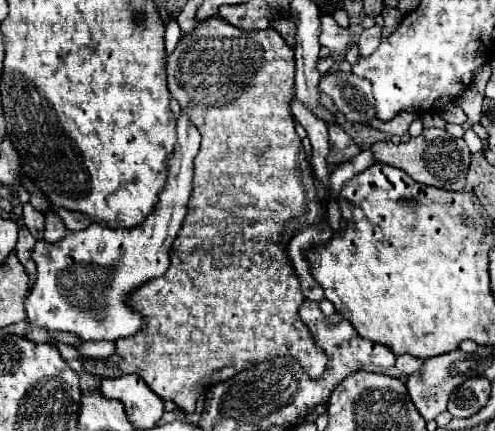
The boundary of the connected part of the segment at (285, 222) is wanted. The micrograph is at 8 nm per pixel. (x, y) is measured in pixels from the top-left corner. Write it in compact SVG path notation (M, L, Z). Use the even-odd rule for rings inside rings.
M210 17L210 19L202 21L190 35L180 37L176 49L166 57L166 77L168 77L168 89L170 89L172 97L180 103L180 109L188 115L192 125L202 135L200 153L194 159L194 189L192 189L192 197L188 203L188 215L170 247L170 267L168 267L166 275L150 279L148 283L140 285L138 289L134 289L128 295L128 307L144 317L142 329L134 337L118 339L116 353L112 357L96 359L96 361L88 359L84 363L84 369L90 375L102 377L102 379L104 377L116 379L124 373L138 373L158 397L174 401L186 413L194 413L196 401L198 401L202 389L216 383L218 375L228 379L228 377L234 377L236 373L240 373L242 369L246 369L248 365L256 365L256 363L262 363L272 357L296 357L304 365L304 371L312 377L318 377L328 367L328 357L324 357L322 349L316 349L316 345L312 345L312 337L310 337L308 329L298 319L296 311L302 305L304 297L300 293L300 283L294 277L292 263L286 255L286 243L288 243L288 239L292 239L292 231L298 231L306 223L318 225L322 221L324 211L322 211L322 203L316 197L314 183L308 183L308 181L304 183L300 167L298 167L298 159L306 159L306 153L300 145L300 137L294 131L294 119L290 115L290 101L294 99L294 51L292 51L292 47L286 45L286 41L280 37L280 33L276 33L272 27L264 29L264 31L242 31L238 27L232 27L230 23L226 23L220 17ZM222 359L230 359L230 367L222 365L220 363Z

